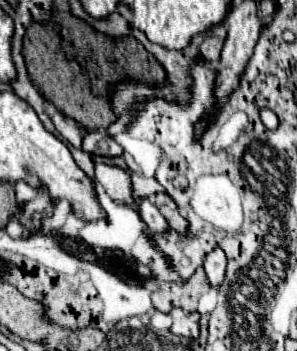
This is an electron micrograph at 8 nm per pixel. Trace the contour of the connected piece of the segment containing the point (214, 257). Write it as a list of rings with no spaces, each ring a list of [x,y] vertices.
[[[220,248],[206,256],[204,272],[206,272],[206,278],[208,278],[210,286],[218,290],[222,286],[222,282],[224,282],[224,276],[226,276],[226,256],[224,256],[224,252]]]

